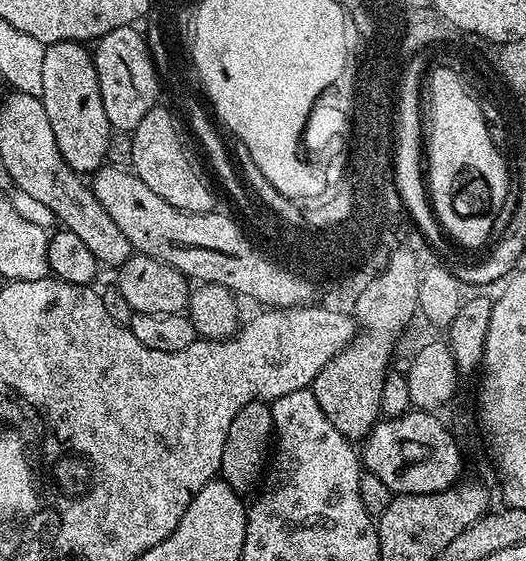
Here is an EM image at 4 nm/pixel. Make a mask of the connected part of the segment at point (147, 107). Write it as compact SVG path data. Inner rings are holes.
M124 25L96 42L92 50L95 71L99 75L99 95L103 95L103 111L107 111L110 130L132 134L139 119L158 104L159 78L153 64L152 51L144 32L133 25ZM97 48L97 49L96 49Z

